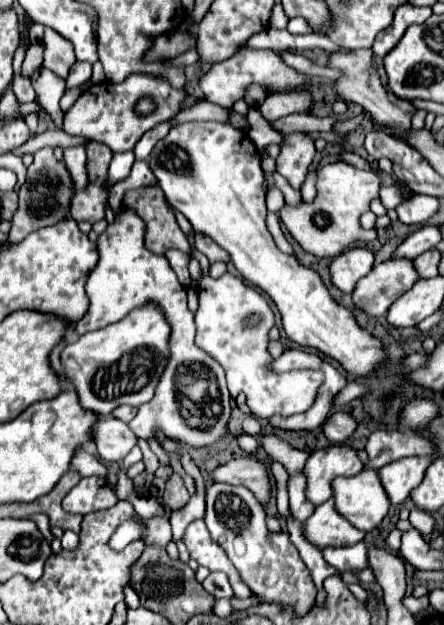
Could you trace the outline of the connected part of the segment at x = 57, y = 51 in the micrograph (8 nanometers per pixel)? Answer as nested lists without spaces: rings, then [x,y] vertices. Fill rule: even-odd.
[[[45,27],[43,42],[45,42],[43,66],[53,70],[55,74],[59,74],[61,78],[67,78],[69,68],[75,62],[73,45],[49,27]]]

